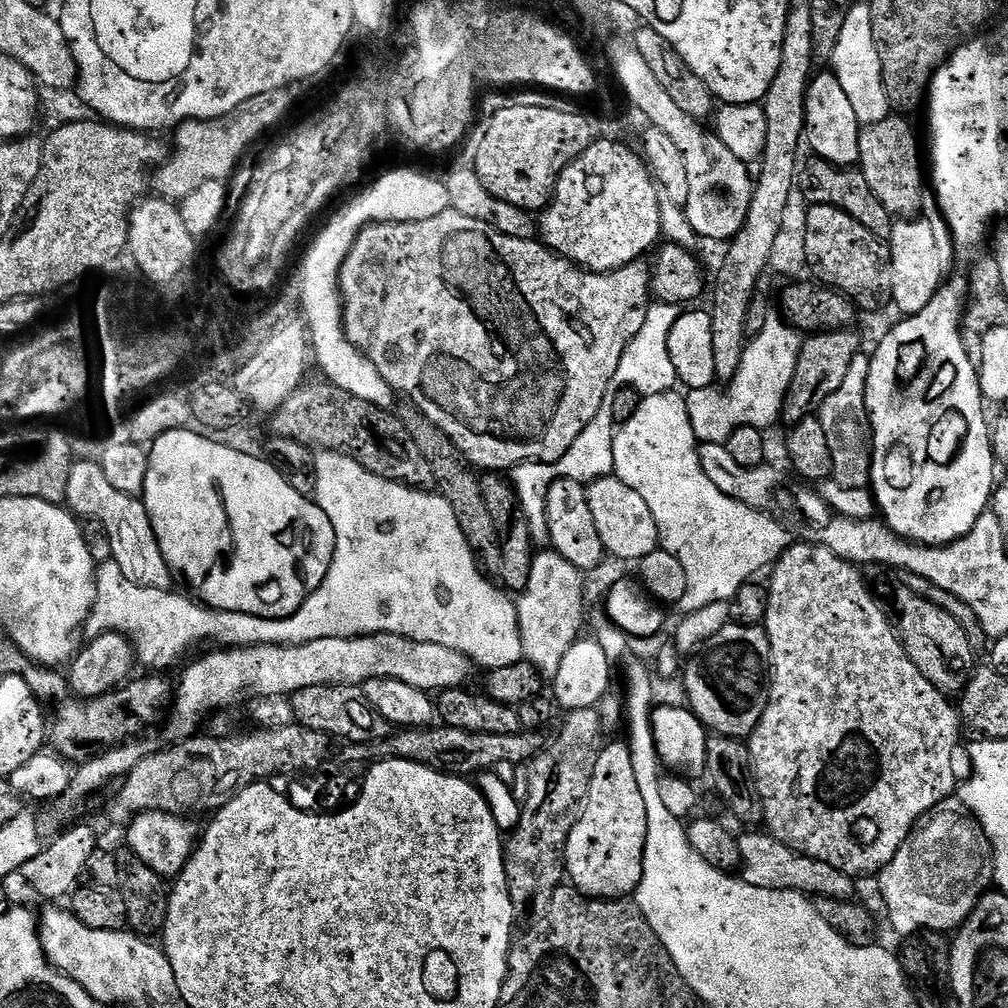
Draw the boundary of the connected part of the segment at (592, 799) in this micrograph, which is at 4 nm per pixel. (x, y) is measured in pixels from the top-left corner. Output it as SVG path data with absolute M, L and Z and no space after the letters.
M605 743L594 762L594 774L590 778L588 796L577 815L576 825L570 830L564 847L564 866L571 887L589 898L619 900L635 893L642 878L644 847L646 846L646 802L642 802L642 790L638 790L638 778L634 778L634 762L630 758L627 743Z

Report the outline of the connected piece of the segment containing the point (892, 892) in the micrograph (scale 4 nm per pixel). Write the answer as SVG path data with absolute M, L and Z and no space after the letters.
M949 798L934 805L912 828L908 841L901 846L898 854L878 873L880 896L888 911L888 920L896 932L911 938L922 932L951 933L960 927L974 909L976 903L993 883L992 845L988 843L982 826L971 810L958 798Z

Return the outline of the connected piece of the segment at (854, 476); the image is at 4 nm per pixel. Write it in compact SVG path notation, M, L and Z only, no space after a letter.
M861 354L850 362L850 370L846 370L846 378L830 398L820 405L818 418L822 422L822 430L826 434L826 442L830 445L832 459L831 479L844 488L862 488L869 483L872 471L872 450L870 447L870 429L868 427L868 411L864 402L864 383L868 377L869 357Z

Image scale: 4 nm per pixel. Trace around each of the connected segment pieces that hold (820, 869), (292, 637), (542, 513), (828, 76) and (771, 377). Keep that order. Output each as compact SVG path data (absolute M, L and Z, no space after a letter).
M756 830L745 831L748 833L744 837L741 835L738 840L740 845L738 872L745 884L770 890L802 892L812 898L825 896L835 900L846 900L853 895L854 880L848 873L826 862L818 862L814 858L803 856L801 852L788 848L780 840L775 840L771 834L752 831Z
M324 450L316 456L314 499L316 505L326 514L326 518L330 518L330 526L334 526L336 545L330 562L330 570L326 574L322 586L318 586L318 590L314 590L308 595L304 605L293 616L287 616L281 620L263 620L250 614L238 614L230 610L210 608L203 602L197 602L191 595L188 595L189 597L179 596L176 590L163 592L157 588L143 588L141 584L130 582L126 578L126 574L122 574L122 570L118 570L115 562L109 562L99 565L96 569L96 597L94 598L92 612L84 622L83 635L86 634L85 637L91 638L101 636L104 632L121 632L123 636L131 640L132 649L136 651L137 661L141 665L144 663L148 667L145 669L148 670L164 670L160 668L170 667L179 656L186 655L195 644L204 644L207 640L212 643L212 646L219 646L221 649L227 650L230 648L249 648L255 644L305 644L306 642L314 642L318 638L350 638L351 636L369 636L370 634L398 634L418 642L434 642L434 646L446 646L450 650L456 650L469 656L473 665L480 667L481 664L484 670L510 666L522 660L523 646L519 638L519 623L516 620L517 605L507 591L501 590L495 583L492 585L480 573L480 568L476 565L476 562L478 562L477 555L469 548L458 524L458 519L455 518L455 510L452 508L451 502L444 496L432 490L417 490L408 487L407 484L397 484L394 480L376 476L373 472L364 469L358 462L354 462L349 456L344 455L343 452Z
M602 407L590 422L590 426L586 426L586 430L582 430L582 434L574 442L574 446L570 446L568 453L556 461L555 464L517 464L515 468L511 469L510 483L516 490L516 498L520 502L520 509L524 512L528 529L537 545L542 544L540 546L544 546L549 543L546 502L547 492L550 490L553 480L564 477L581 482L591 482L611 473L614 466L613 435L614 425L610 422L606 410Z
M817 71L808 81L806 90L806 118L804 134L806 144L813 149L815 155L837 168L850 168L860 162L860 129L858 114L854 114L854 106L850 106L850 98L846 98L846 90L838 82L835 72Z
M776 316L770 317L761 326L760 333L745 343L742 366L738 366L738 372L727 381L725 392L719 392L719 387L713 386L687 393L688 417L700 444L724 444L734 430L768 430L775 420L781 419L784 399L798 366L802 336L787 320Z

